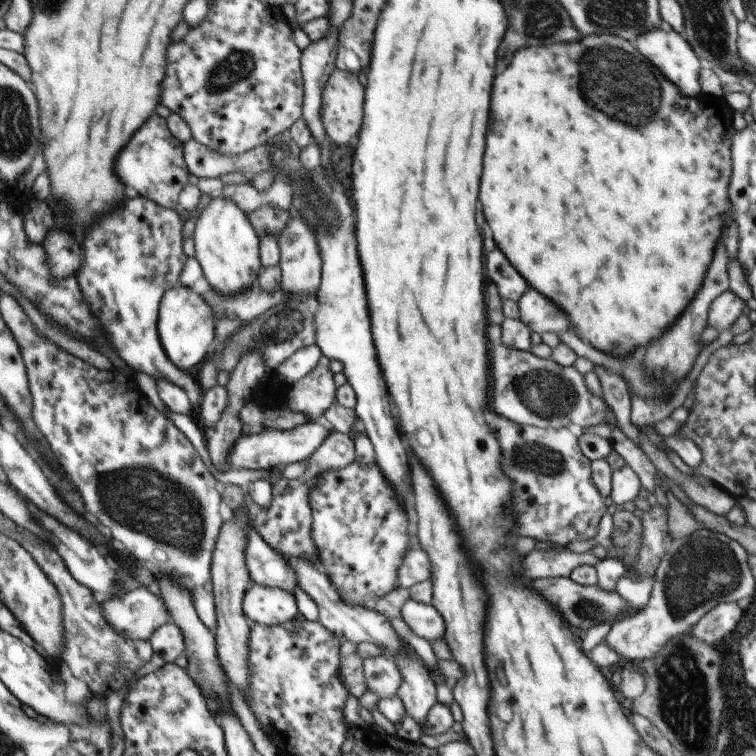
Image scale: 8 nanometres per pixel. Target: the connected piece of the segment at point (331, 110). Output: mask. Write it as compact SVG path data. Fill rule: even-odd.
M335 68L323 88L321 108L321 121L330 142L348 144L358 134L362 124L362 104L364 88L358 81L358 75Z

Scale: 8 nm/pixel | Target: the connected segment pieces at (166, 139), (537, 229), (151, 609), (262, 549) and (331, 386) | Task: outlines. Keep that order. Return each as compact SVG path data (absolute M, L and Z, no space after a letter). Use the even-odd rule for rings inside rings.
M152 114L150 120L130 138L130 144L116 158L114 172L126 188L136 190L140 196L170 210L179 208L179 194L189 183L183 144L174 138L167 120L158 114Z
M612 34L586 36L570 44L562 42L552 46L520 48L514 54L510 66L496 76L492 86L490 128L486 132L484 170L482 170L478 200L484 208L486 222L494 234L498 248L524 276L524 280L529 282L530 287L541 292L542 296L554 302L568 316L570 328L584 343L590 344L608 356L622 359L622 356L630 354L636 346L656 340L694 298L696 290L702 284L702 278L706 278L704 274L712 260L712 254L718 248L718 242L725 232L726 216L733 210L728 196L728 187L732 178L731 137L736 134L734 126L728 126L732 116L733 112L727 104L723 104L720 99L713 96L707 97L703 92L698 98L684 96L654 64L640 54L635 45Z
M139 584L127 591L122 598L111 597L100 601L102 616L122 639L146 641L164 624L170 615L160 594Z
M255 529L248 532L246 568L255 584L278 587L291 593L298 586L296 574L288 566L288 562L269 544L266 544Z
M322 355L318 366L304 378L298 380L298 383L294 383L288 392L287 407L296 414L306 416L308 421L321 421L326 410L336 401L337 388L334 383L334 374L330 371L330 363L330 358Z

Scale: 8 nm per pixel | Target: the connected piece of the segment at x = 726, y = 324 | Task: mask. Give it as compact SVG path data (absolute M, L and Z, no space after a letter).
M726 290L714 299L708 311L708 327L718 331L731 328L732 324L742 315L744 300L738 298L734 292Z

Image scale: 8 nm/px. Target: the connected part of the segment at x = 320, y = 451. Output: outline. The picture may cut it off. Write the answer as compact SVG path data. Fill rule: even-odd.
M331 430L324 442L310 456L307 477L311 478L320 472L338 470L355 460L355 444L350 434L342 434L338 430Z

